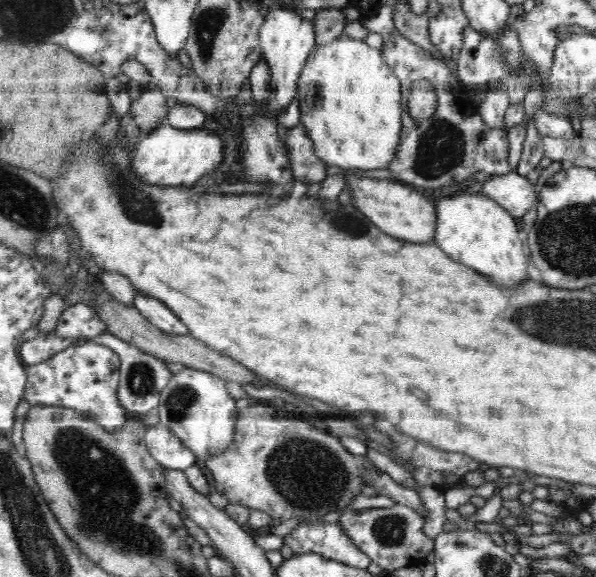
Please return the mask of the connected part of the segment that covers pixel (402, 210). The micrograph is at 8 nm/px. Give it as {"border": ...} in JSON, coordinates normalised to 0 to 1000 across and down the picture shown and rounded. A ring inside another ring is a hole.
{"border":[[[579,303],[579,326],[589,328],[589,350],[609,373],[649,407],[690,418],[727,419],[733,393],[732,354],[713,345],[696,326],[658,310],[631,310]]]}

